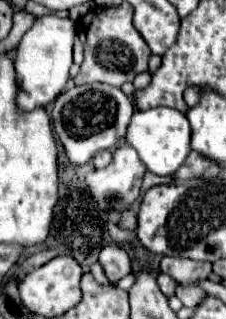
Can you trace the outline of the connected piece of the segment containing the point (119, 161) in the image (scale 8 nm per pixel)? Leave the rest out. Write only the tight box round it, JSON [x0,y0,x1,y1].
[87,145,147,211]

